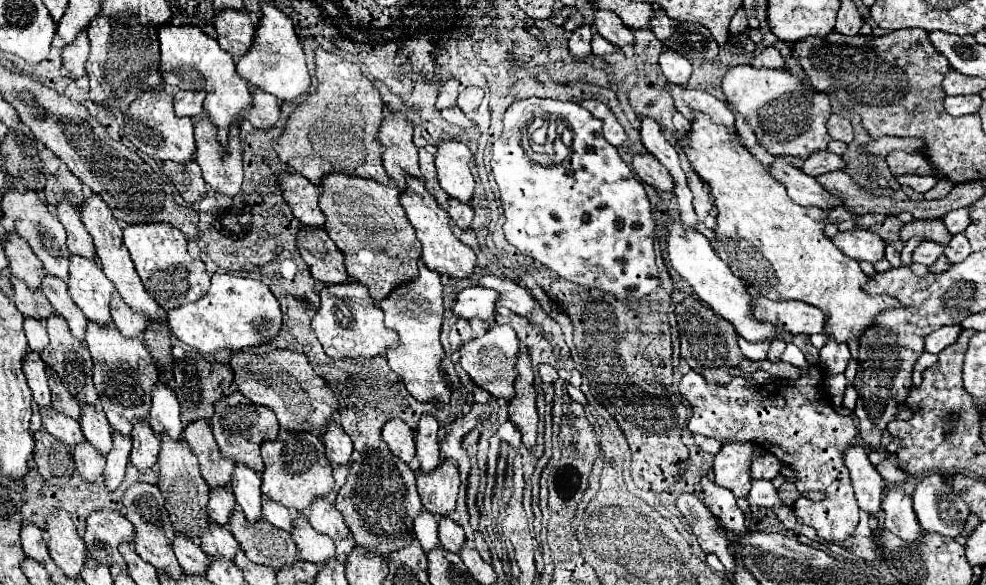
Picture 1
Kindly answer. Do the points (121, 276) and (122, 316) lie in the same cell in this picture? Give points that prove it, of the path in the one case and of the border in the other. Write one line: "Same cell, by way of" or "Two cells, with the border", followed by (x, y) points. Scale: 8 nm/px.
Two cells, with the border (116, 291), (121, 295), (125, 304), (128, 304), (129, 308), (136, 312), (136, 315), (143, 315), (144, 319), (148, 321)

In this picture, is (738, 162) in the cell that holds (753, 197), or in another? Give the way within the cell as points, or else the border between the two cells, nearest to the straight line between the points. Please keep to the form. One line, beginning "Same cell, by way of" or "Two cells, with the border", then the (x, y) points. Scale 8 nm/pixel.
Same cell, by way of (749, 179)

